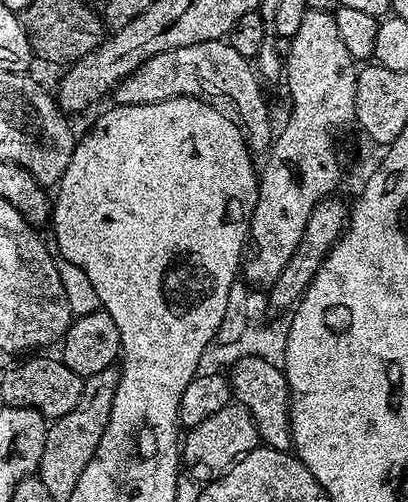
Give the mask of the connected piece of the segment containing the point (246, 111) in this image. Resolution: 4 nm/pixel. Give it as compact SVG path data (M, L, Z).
M221 39L154 55L116 86L114 101L117 105L145 105L175 97L199 97L240 126L253 154L264 155L272 147L274 128L268 114L268 101L260 85L262 81L253 62L238 55L227 40Z

